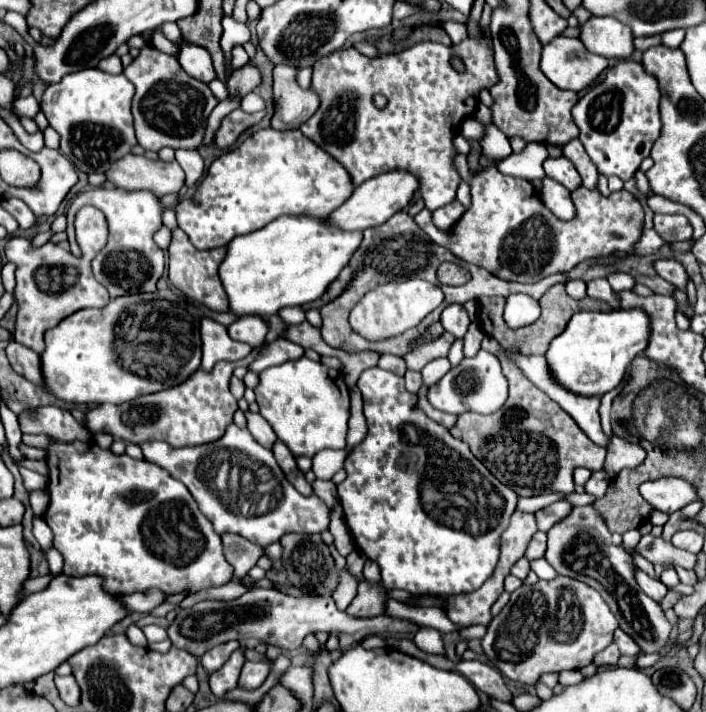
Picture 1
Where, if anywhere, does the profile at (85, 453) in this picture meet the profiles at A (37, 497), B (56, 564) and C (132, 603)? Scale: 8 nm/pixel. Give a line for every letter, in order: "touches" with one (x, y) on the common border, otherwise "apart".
A: touches (48, 502)
B: touches (60, 555)
C: touches (146, 590)

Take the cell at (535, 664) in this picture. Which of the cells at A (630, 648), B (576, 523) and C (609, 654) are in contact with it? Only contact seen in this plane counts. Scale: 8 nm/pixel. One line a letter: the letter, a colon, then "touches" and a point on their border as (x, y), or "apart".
A: touches (613, 634)
B: touches (596, 591)
C: touches (601, 651)

